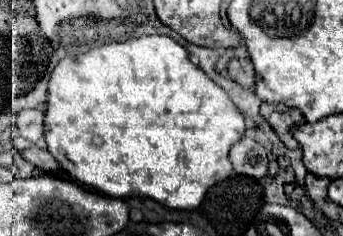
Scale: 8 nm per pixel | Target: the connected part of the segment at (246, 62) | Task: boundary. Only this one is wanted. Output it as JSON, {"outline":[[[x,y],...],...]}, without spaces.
{"outline":[[[241,42],[233,50],[233,56],[231,56],[231,62],[229,62],[229,76],[237,84],[241,84],[243,88],[253,88],[253,84],[255,84],[255,70],[253,70],[251,58],[247,58],[247,56],[249,56],[247,46]]]}

